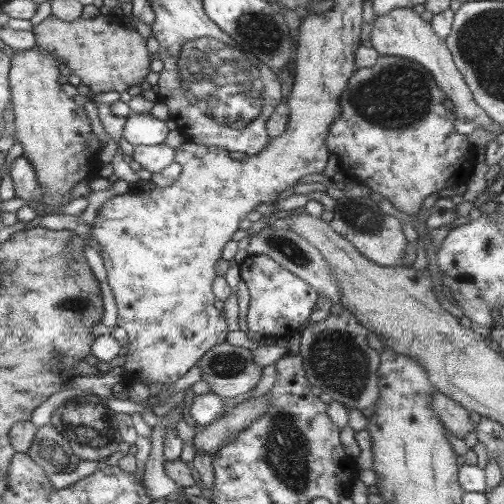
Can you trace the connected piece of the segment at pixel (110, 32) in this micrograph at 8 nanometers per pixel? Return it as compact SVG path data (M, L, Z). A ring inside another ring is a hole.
M49 14L29 30L34 33L38 48L53 54L59 64L67 66L71 74L78 76L81 84L89 88L89 94L112 90L121 93L127 91L129 86L138 85L146 79L152 59L145 48L146 39L135 29L127 28L121 19L115 17L115 22L111 22L111 19L108 14L107 18L101 18L99 15L82 20L77 17L67 22Z

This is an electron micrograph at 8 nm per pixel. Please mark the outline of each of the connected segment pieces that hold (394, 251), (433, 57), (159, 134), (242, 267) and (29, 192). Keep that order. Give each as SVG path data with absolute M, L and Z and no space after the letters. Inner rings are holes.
M365 196L361 198L339 198L335 200L333 218L328 223L339 236L346 238L355 249L367 260L383 267L402 267L406 239L401 229L401 223L393 216L388 216L377 208L377 204Z
M399 8L387 12L387 14L381 14L381 16L375 15L371 24L367 44L374 48L381 57L385 55L401 56L423 65L423 68L427 68L431 76L435 76L435 84L442 89L447 100L453 104L455 118L471 120L475 127L482 129L483 126L491 124L493 120L485 114L482 108L479 108L473 93L463 80L462 73L454 65L453 57L447 50L446 41L435 34L429 22L423 22L412 8Z
M130 113L126 119L124 138L131 146L160 145L170 129L170 124L151 114Z
M265 254L243 255L238 259L237 265L241 280L248 289L249 302L245 321L251 332L259 332L267 340L286 338L309 318L317 294L305 281Z
M16 157L10 164L9 174L14 184L14 196L24 201L41 203L43 192L39 180L35 180L35 170L27 158Z

